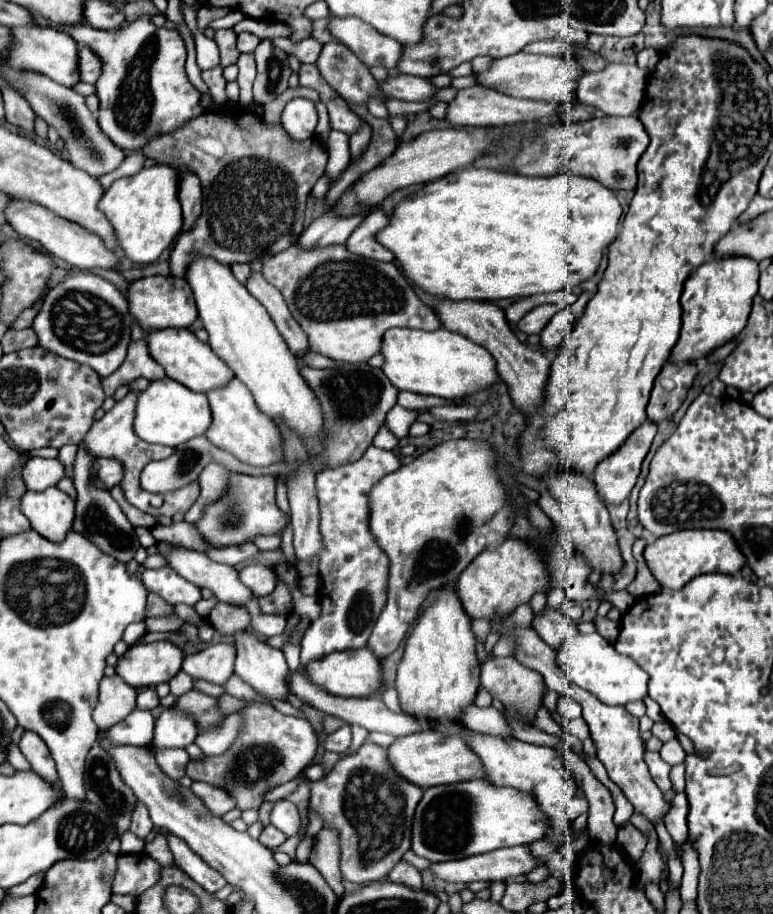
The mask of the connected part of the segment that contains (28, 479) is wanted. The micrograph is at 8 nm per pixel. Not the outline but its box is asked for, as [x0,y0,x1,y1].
[21,457,65,491]

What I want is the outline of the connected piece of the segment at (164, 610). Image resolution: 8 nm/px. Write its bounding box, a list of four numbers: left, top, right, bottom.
[145,591,173,617]

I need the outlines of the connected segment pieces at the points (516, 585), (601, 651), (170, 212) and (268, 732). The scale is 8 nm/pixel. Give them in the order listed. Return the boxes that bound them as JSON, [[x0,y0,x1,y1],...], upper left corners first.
[[455,539,549,619],[557,633,649,705],[99,165,181,263],[187,701,317,811]]

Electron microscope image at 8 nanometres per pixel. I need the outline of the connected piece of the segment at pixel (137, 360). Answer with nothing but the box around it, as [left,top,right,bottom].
[101,339,165,397]

